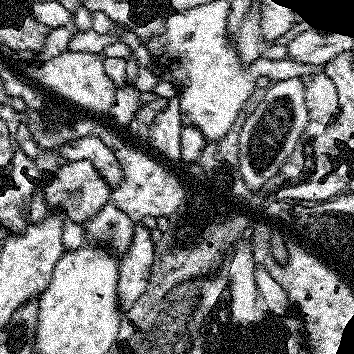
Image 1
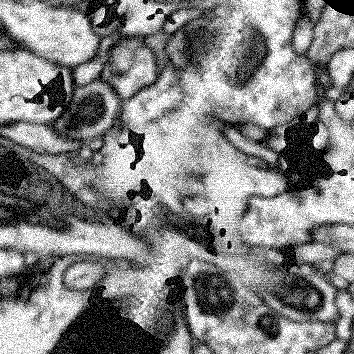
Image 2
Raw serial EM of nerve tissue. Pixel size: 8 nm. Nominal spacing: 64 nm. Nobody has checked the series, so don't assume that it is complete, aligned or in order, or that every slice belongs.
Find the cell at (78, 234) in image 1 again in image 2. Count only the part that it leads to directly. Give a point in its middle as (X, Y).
(88, 71)

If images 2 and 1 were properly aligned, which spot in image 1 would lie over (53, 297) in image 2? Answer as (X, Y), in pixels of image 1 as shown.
(300, 281)

